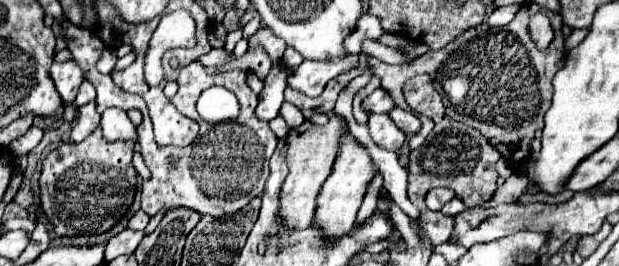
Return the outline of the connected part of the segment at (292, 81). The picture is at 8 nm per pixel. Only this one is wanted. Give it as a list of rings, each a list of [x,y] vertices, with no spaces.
[[[358,54],[334,58],[334,60],[304,60],[300,66],[290,68],[288,86],[308,96],[320,96],[324,86],[342,72],[358,66]]]

